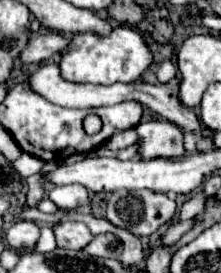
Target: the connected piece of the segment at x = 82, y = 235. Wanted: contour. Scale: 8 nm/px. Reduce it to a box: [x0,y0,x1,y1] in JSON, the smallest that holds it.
[54,223,92,249]

